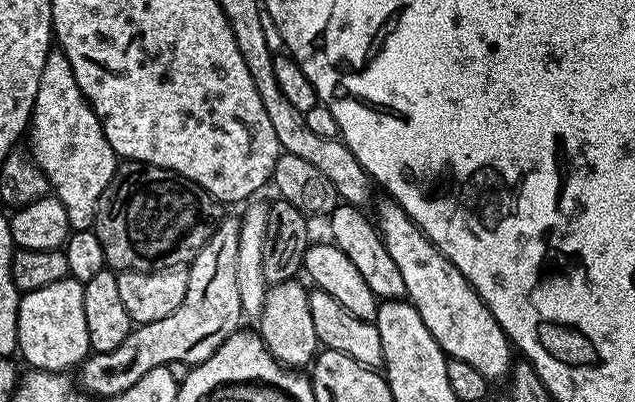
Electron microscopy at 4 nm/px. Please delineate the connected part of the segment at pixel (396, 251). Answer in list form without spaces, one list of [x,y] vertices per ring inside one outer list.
[[[393,200],[385,201],[378,206],[378,233],[392,260],[396,260],[400,276],[404,276],[406,298],[416,308],[416,312],[420,312],[424,328],[432,332],[432,340],[440,344],[447,359],[464,360],[464,364],[476,368],[476,372],[480,372],[487,383],[494,384],[497,378],[505,379],[512,369],[512,343],[482,297],[470,287],[470,281],[438,251],[436,244],[424,236],[424,232],[411,220],[408,212],[404,212],[404,208],[400,208]]]

